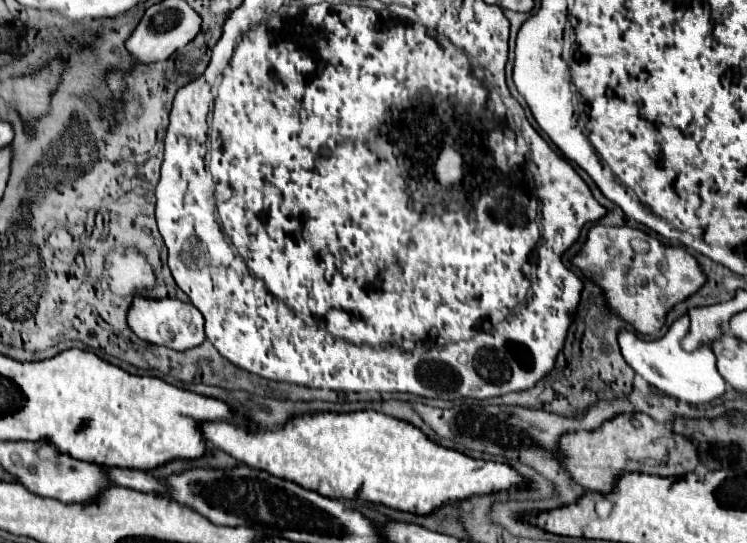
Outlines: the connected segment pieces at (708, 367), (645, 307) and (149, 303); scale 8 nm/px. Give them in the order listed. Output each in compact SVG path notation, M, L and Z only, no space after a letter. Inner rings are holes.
M683 314L669 326L667 334L657 340L645 340L627 328L619 330L617 340L619 340L625 362L659 392L689 404L705 404L705 402L711 402L713 398L719 398L725 392L725 382L723 382L723 376L717 372L715 354L709 346L703 344L693 352L683 350L681 340L687 334L689 334L689 316Z
M595 224L589 230L589 238L583 250L573 258L573 264L605 290L609 308L633 324L635 330L643 336L657 336L665 322L667 310L685 300L703 284L703 272L685 248L665 246L657 238L627 226L609 228ZM639 240L647 242L647 252L635 248Z
M135 296L133 304L127 312L127 324L137 338L141 338L149 344L167 346L171 350L195 348L205 340L201 312L193 304L185 304L185 302L173 300L173 298L153 300L153 298L145 298L145 296L139 296L139 298Z

